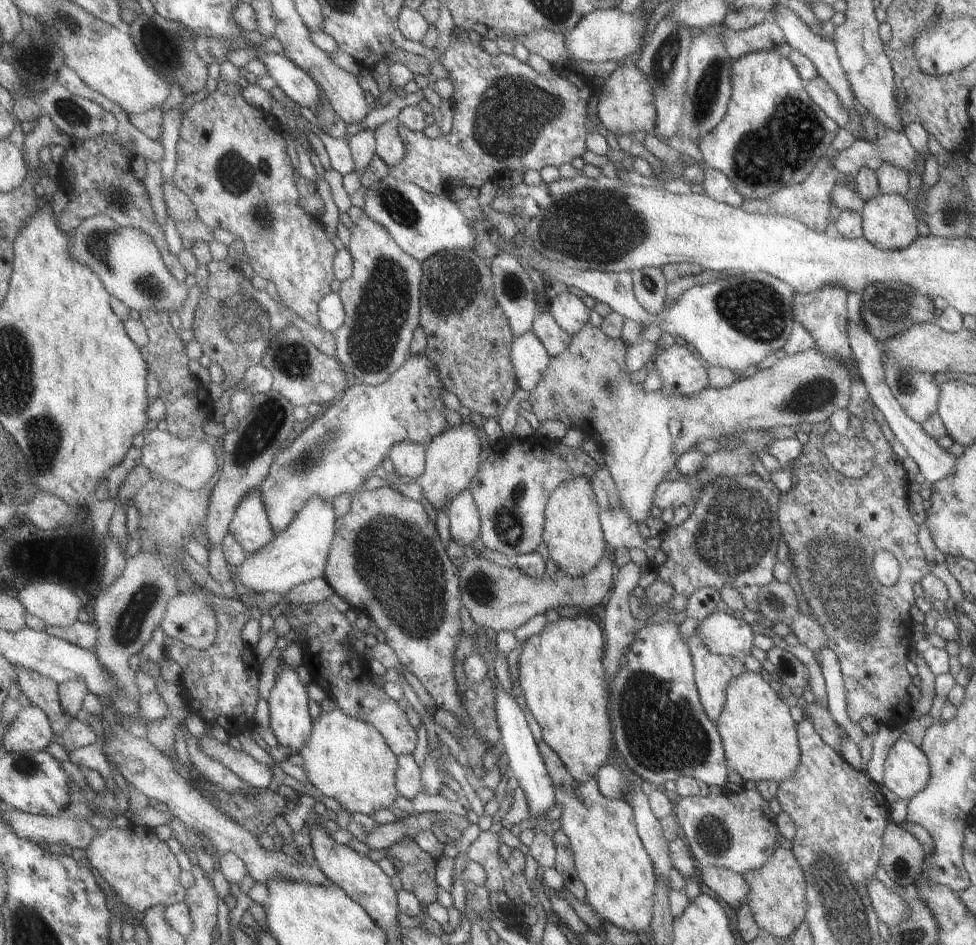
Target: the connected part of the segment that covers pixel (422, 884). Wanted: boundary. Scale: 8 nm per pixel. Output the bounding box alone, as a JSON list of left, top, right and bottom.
[388,837,438,910]

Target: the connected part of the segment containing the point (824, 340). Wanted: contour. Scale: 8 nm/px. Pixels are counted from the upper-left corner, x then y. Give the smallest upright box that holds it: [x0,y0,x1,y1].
[792,285,851,356]

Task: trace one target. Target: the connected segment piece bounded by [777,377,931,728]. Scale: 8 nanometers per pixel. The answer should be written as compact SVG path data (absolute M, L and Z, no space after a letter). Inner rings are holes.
M856 377L851 382L851 399L847 409L850 412L850 406L864 406L860 414L864 434L876 448L872 470L858 478L845 477L840 471L834 470L822 451L825 434L831 428L829 422L814 423L808 442L802 445L800 455L794 460L791 474L796 476L795 483L786 492L780 493L777 515L781 538L788 544L788 559L791 559L798 584L810 606L810 616L822 623L827 634L827 646L836 653L840 663L851 722L857 724L862 718L876 718L876 722L884 727L902 728L904 723L914 718L908 686L916 679L910 676L904 665L913 644L914 620L909 610L915 601L914 586L931 572L931 566L918 542L919 526L908 510L910 480L902 465L903 460L894 453L880 424L874 419L872 408L875 404L868 393L861 378ZM878 549L891 552L899 560L901 572L892 586L881 585L869 572L870 556Z

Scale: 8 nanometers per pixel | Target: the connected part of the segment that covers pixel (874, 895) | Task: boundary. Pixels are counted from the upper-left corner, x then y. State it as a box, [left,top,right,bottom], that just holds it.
[867,877,908,928]

